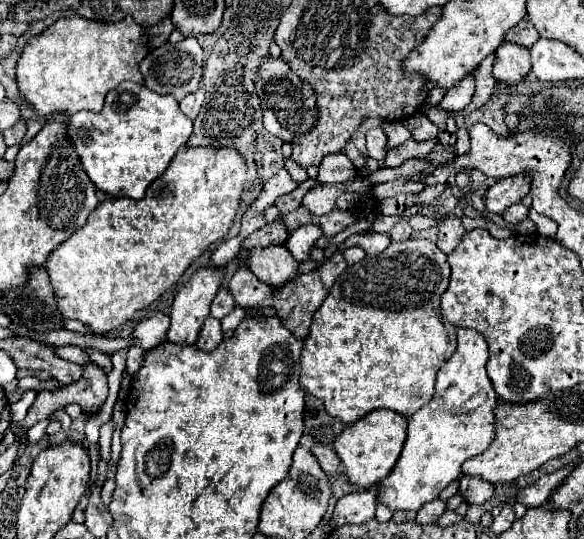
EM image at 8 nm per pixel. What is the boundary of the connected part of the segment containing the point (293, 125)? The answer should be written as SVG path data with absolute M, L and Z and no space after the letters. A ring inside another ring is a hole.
M267 57L257 75L257 95L263 107L263 125L265 129L279 137L281 141L293 141L297 135L305 135L315 123L315 95L307 83L301 83L299 77L289 69L281 59Z

